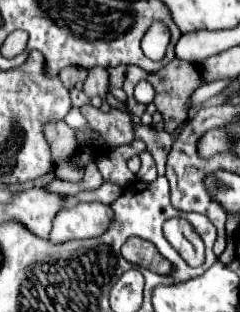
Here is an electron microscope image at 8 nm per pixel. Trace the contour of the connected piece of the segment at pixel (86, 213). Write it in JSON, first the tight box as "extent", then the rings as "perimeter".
{"extent":[49,201,113,243],"perimeter":[[[101,201],[75,203],[57,213],[49,239],[65,243],[69,239],[89,239],[103,235],[113,223],[113,209]]]}

